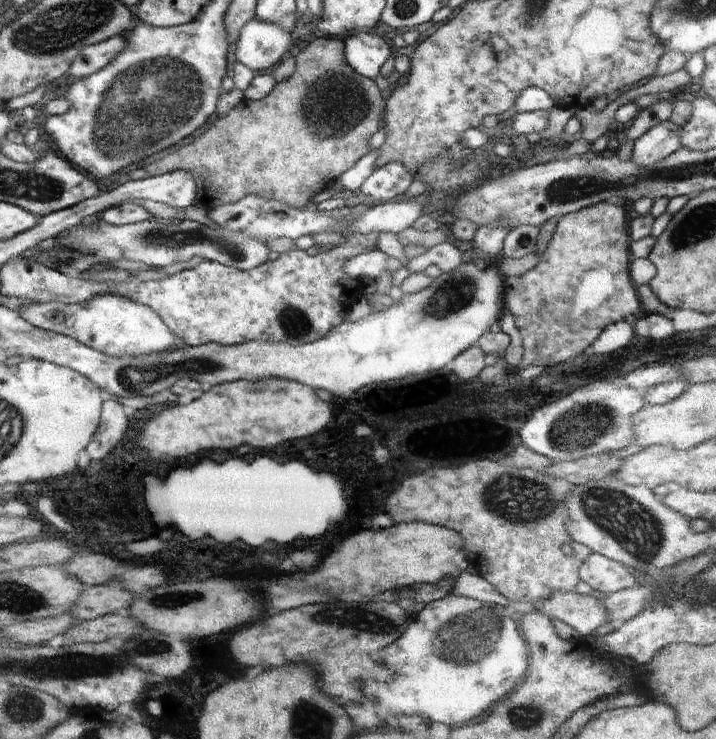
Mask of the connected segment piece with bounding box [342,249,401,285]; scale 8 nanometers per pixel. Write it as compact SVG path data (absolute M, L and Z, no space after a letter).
M379 249L365 251L364 253L342 260L342 270L344 270L345 276L353 285L361 277L368 277L375 280L383 272L386 272L386 270L394 273L400 266L400 261L387 256Z

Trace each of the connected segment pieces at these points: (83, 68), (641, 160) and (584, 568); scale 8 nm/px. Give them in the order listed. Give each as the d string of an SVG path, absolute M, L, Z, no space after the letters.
M122 35L114 36L102 43L86 46L80 50L80 54L76 53L69 72L76 78L90 76L98 72L100 68L107 66L108 62L114 60L114 56L120 54L122 50L127 50L127 38Z
M660 122L634 142L631 160L638 168L654 168L682 147L680 130L678 124Z
M591 553L579 569L580 581L590 584L594 590L612 595L620 590L638 586L627 568L603 556Z

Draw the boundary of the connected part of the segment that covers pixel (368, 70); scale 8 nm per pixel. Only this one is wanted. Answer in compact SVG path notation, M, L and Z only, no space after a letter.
M362 31L344 42L347 44L346 54L350 66L366 78L376 78L390 54L390 46L380 36L368 31Z

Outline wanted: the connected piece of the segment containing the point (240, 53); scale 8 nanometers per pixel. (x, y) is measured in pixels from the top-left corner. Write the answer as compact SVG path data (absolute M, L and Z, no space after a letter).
M255 18L240 33L234 49L234 59L249 70L264 70L282 60L282 54L292 44L291 32L278 24Z

